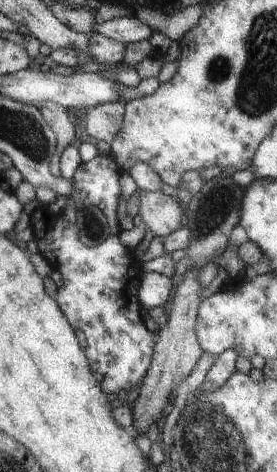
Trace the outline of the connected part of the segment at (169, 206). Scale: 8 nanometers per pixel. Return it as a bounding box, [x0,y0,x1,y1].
[139,190,185,238]

